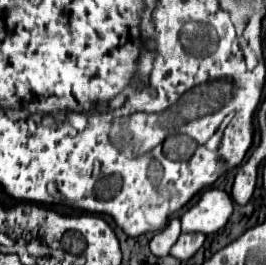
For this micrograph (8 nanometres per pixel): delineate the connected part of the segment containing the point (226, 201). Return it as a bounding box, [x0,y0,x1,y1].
[181,189,233,235]

